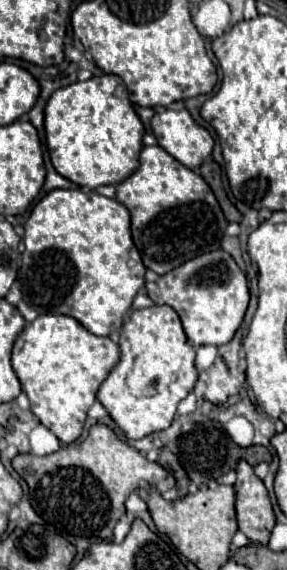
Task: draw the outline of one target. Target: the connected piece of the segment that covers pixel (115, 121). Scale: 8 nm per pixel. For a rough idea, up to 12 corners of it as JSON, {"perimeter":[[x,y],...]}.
{"perimeter":[[120,76],[56,90],[56,172],[94,190],[138,166],[144,126]]}

